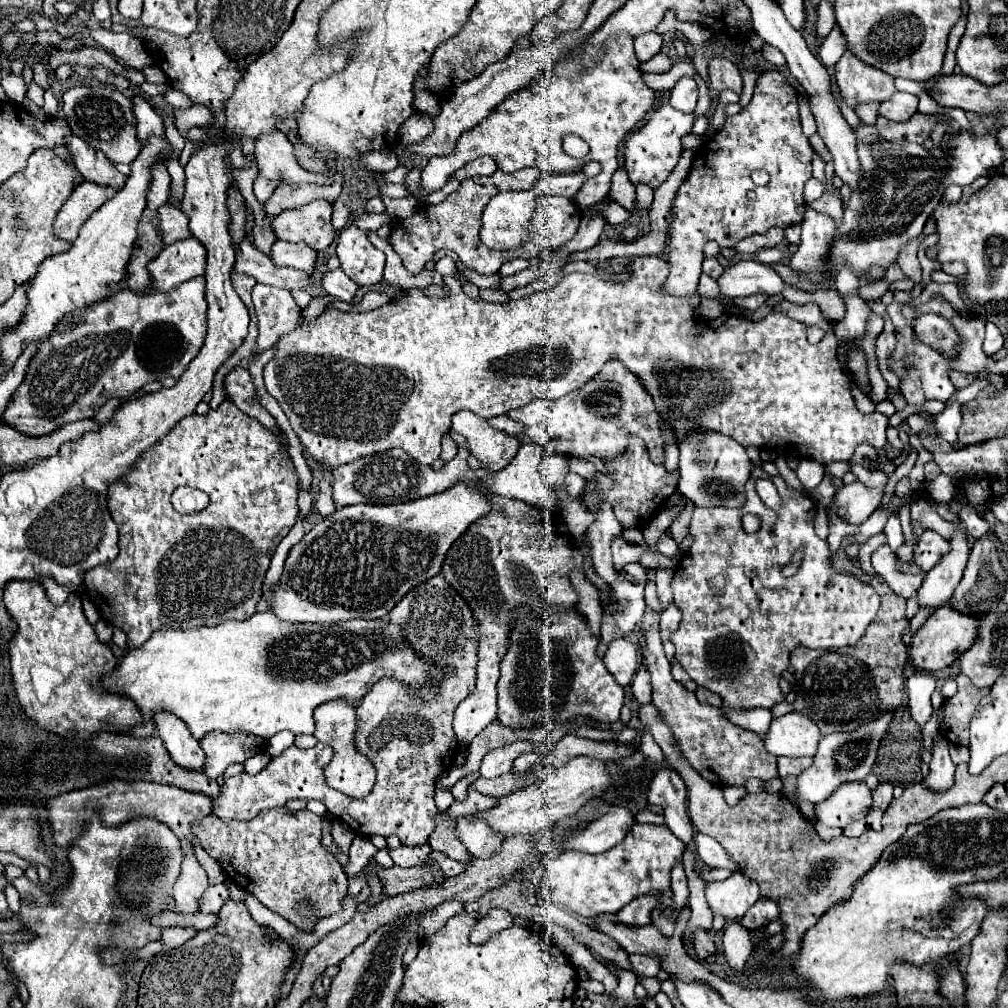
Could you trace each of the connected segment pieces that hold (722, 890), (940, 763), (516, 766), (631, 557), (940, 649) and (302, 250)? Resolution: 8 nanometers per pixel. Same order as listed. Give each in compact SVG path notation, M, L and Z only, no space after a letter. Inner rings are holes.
M733 873L729 879L707 883L705 895L715 915L735 919L759 899L759 885L743 873Z
M939 739L933 745L933 759L929 763L929 775L925 777L927 787L931 787L933 791L945 791L947 787L951 787L953 783L953 775L955 775L955 763L949 757L949 741L947 739Z
M525 753L525 755L519 755L517 759L515 759L515 763L513 763L513 773L517 771L517 773L527 773L529 769L531 769L531 765L537 765L537 757L543 757L543 755L539 755L539 753Z
M621 537L613 539L613 563L615 563L617 571L621 571L627 563L637 563L641 553L643 553L643 549L639 545L633 547L631 543L627 543Z
M949 607L935 609L929 615L929 619L925 621L925 625L911 637L909 661L911 661L913 669L917 673L923 673L923 671L935 673L935 671L949 667L967 647L971 647L971 643L975 639L975 631L977 631L977 623L973 617L959 613L955 609L949 609Z
M277 239L271 247L271 261L277 267L293 267L301 271L313 271L317 253L307 247L305 243L289 243L283 239Z

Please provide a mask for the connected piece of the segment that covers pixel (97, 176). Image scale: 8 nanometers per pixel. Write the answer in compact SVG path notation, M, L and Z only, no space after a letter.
M67 135L65 137L65 147L71 153L71 159L77 167L77 171L93 183L105 183L115 189L121 189L125 185L125 175L115 169L115 165L105 157L103 151L97 151L89 147L81 137L77 135Z

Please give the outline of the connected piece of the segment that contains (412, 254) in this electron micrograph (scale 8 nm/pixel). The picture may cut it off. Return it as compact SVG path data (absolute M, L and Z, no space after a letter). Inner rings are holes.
M529 167L523 171L515 171L515 173L503 173L503 171L495 171L489 177L471 177L461 181L461 187L451 193L443 203L439 205L421 205L417 209L417 213L409 219L397 221L391 225L391 235L389 235L389 243L395 249L395 253L401 257L403 267L417 275L421 273L421 269L433 259L435 251L439 249L451 249L459 255L461 263L481 275L495 275L501 265L505 261L511 261L515 257L525 257L525 259L533 259L537 255L541 255L543 251L551 249L551 241L541 241L539 245L535 245L533 241L523 247L517 247L515 251L495 251L489 249L481 239L479 239L479 227L481 227L481 213L487 205L487 201L501 193L501 191L525 191L535 187L535 183L539 181L541 171L537 167Z

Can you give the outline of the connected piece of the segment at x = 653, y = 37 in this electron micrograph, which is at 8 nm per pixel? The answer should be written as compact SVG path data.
M651 31L651 33L643 33L639 37L635 37L635 55L639 61L649 61L655 53L659 53L663 45L663 39L659 33Z

